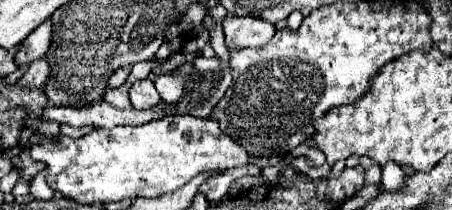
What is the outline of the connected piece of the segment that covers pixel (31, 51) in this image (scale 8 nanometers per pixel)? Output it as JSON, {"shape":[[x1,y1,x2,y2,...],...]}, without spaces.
{"shape":[[52,19,44,21,44,25,40,25,40,29,36,29,36,33,28,35,28,41,22,41,22,45,16,53,16,63,28,65,30,61,44,57,50,43,52,43]]}

